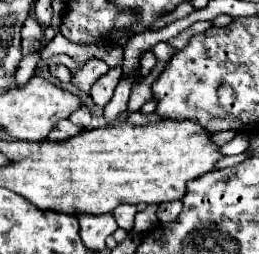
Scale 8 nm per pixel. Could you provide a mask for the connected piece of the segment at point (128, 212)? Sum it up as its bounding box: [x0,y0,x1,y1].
[113,206,137,230]

